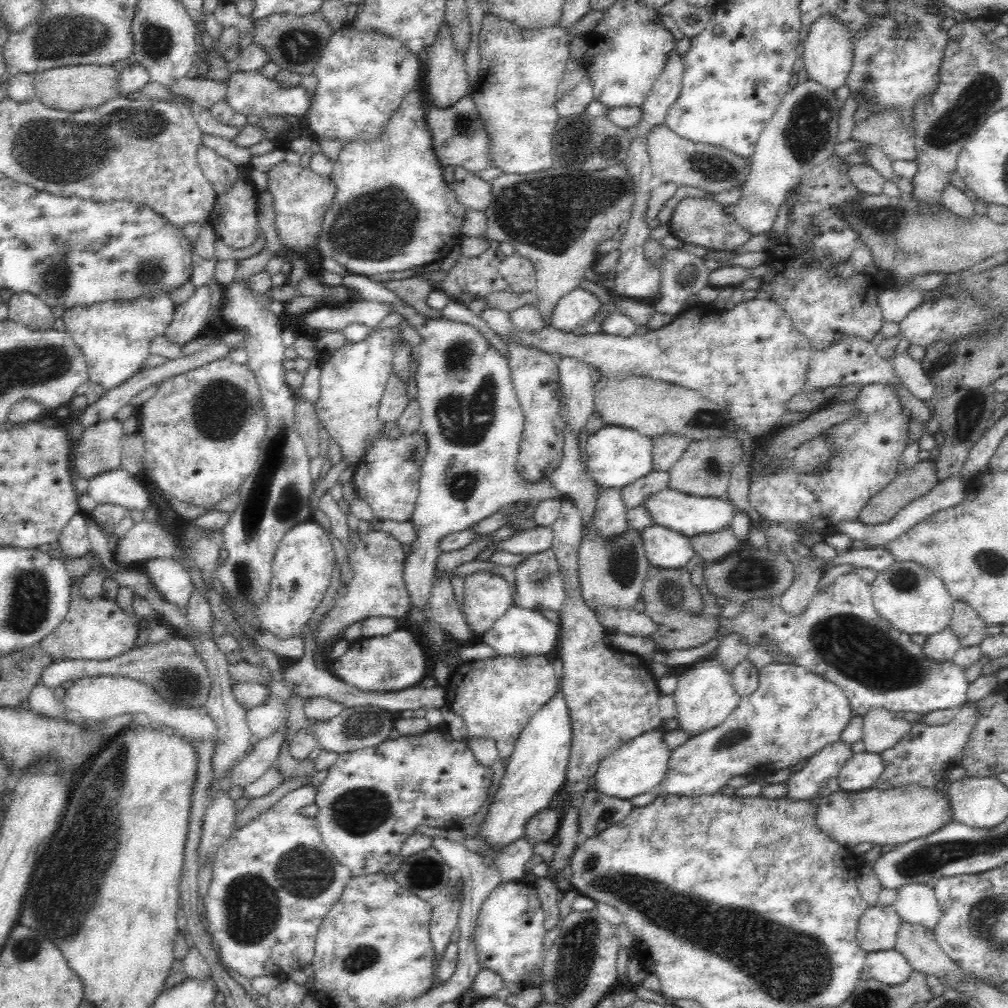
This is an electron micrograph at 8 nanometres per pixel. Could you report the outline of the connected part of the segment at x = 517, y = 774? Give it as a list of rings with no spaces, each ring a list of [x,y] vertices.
[[[559,690],[538,709],[522,729],[507,764],[495,799],[478,834],[493,848],[504,848],[524,837],[524,824],[530,816],[550,806],[552,796],[562,790],[572,750],[572,725],[564,691]]]

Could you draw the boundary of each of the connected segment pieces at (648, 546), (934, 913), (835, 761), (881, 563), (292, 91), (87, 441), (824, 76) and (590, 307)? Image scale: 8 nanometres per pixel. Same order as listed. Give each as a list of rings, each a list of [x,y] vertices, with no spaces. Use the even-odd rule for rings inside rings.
[[[654,523],[641,531],[649,563],[660,568],[685,567],[695,550],[688,536]]]
[[[908,883],[895,890],[897,896],[892,906],[902,921],[930,929],[938,924],[940,909],[933,888],[926,883]]]
[[[839,740],[822,748],[808,760],[804,768],[792,772],[786,782],[787,791],[784,799],[808,801],[818,793],[820,785],[837,776],[843,763],[852,756],[850,744]]]
[[[879,546],[871,549],[857,549],[838,553],[833,561],[824,564],[822,574],[826,573],[833,566],[838,564],[850,564],[855,567],[872,568],[872,570],[880,571],[890,568],[894,564],[894,555],[887,547]]]
[[[232,71],[227,82],[227,92],[225,101],[240,114],[254,114],[258,118],[277,114],[281,118],[283,116],[304,116],[310,108],[310,94],[308,90],[300,87],[282,88],[276,84],[274,79],[264,77],[256,71],[236,72]]]
[[[118,419],[102,421],[94,426],[89,426],[82,431],[82,438],[76,442],[76,446],[71,450],[71,470],[74,478],[81,476],[89,478],[102,474],[106,470],[118,468],[121,465],[121,443],[124,436],[123,422]]]
[[[832,14],[818,16],[809,25],[807,36],[801,44],[801,54],[810,80],[834,91],[847,81],[853,65],[852,35],[853,31]]]
[[[576,288],[558,301],[548,321],[550,327],[574,333],[589,323],[600,310],[600,299],[582,288]]]

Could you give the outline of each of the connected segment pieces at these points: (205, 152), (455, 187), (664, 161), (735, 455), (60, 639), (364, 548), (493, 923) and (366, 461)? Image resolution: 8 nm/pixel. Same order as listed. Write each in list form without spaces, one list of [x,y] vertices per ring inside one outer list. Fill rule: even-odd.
[[[202,142],[196,150],[196,155],[200,169],[206,179],[212,183],[212,187],[218,195],[226,192],[239,178],[239,166],[230,162],[230,160],[225,160],[221,154],[217,154]]]
[[[469,175],[462,182],[454,181],[451,189],[454,191],[457,201],[465,209],[484,212],[493,200],[490,182],[482,180],[479,176]]]
[[[665,124],[653,128],[648,134],[646,149],[651,159],[653,175],[660,177],[663,183],[674,182],[679,187],[694,187],[719,194],[738,186],[744,188],[751,172],[751,160],[718,146],[692,143],[692,140],[671,132]]]
[[[736,437],[706,439],[688,444],[682,456],[668,470],[668,489],[697,497],[725,498],[732,470],[742,460],[742,448]]]
[[[82,576],[71,580],[69,612],[64,622],[37,645],[54,661],[82,659],[102,662],[126,654],[133,648],[138,634],[133,617],[120,608],[116,599],[107,599],[105,595],[83,597],[79,585],[81,579]]]
[[[380,529],[369,530],[366,534],[349,533],[352,536],[353,547],[347,552],[351,568],[354,570],[354,578],[346,587],[339,588],[335,609],[318,626],[317,645],[328,642],[335,636],[341,638],[345,629],[361,620],[364,621],[366,617],[390,617],[400,620],[412,609],[403,579],[407,557],[402,549],[403,544]]]
[[[514,881],[500,882],[482,903],[473,932],[476,959],[480,969],[490,969],[502,977],[502,984],[517,983],[521,988],[530,987],[531,978],[537,975],[539,986],[543,983],[543,962],[546,950],[545,912],[542,901],[532,883]]]
[[[419,428],[413,435],[401,434],[396,440],[387,437],[378,439],[359,459],[352,478],[355,482],[355,492],[359,499],[364,500],[370,506],[375,521],[406,522],[411,520],[419,495],[419,478],[424,456],[426,456],[426,448],[428,448],[426,437]]]

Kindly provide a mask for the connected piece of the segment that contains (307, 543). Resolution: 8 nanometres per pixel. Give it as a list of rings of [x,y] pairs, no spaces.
[[[313,518],[304,520],[286,531],[276,549],[270,581],[270,590],[265,603],[254,609],[262,629],[270,631],[278,639],[290,639],[302,635],[308,621],[318,608],[328,586],[336,564],[336,553],[332,546],[332,534]]]

